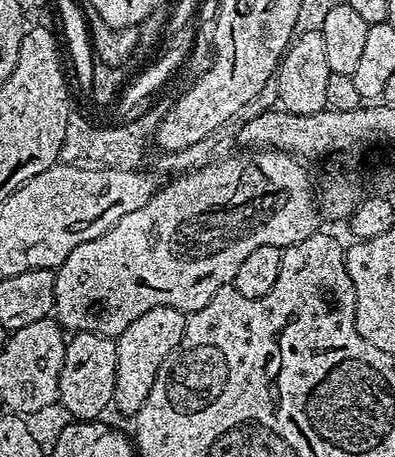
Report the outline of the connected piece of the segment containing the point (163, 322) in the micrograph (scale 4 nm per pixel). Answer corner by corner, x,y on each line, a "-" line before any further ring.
157,306
153,310
145,310
141,318
125,326
123,333
115,340
117,378
114,411
124,412
127,418
131,418
141,410
141,406
145,406
145,398
149,398
149,390
153,390
153,378
157,378
161,362
165,362
165,358
169,358
177,342
181,342
186,325
187,316
181,310
169,306

